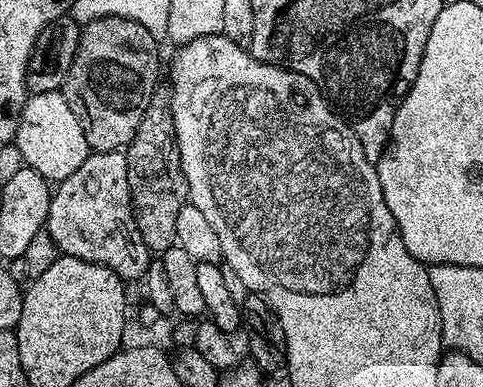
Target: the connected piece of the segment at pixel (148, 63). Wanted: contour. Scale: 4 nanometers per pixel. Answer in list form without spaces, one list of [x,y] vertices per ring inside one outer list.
[[[101,17],[82,26],[76,59],[72,59],[72,67],[60,92],[66,97],[68,107],[72,107],[72,115],[80,119],[84,139],[88,139],[93,152],[117,153],[125,150],[136,135],[136,127],[140,127],[144,111],[148,111],[150,100],[156,96],[157,89],[154,88],[158,85],[158,45],[159,42],[151,33],[144,31],[140,23],[132,23],[128,19]]]

